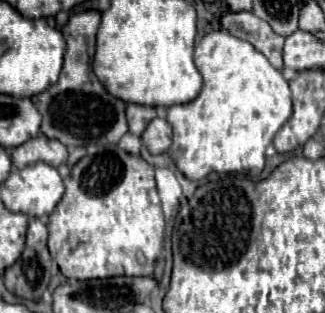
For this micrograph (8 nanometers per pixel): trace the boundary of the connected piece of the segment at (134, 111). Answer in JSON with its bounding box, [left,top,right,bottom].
[128,103,158,135]

